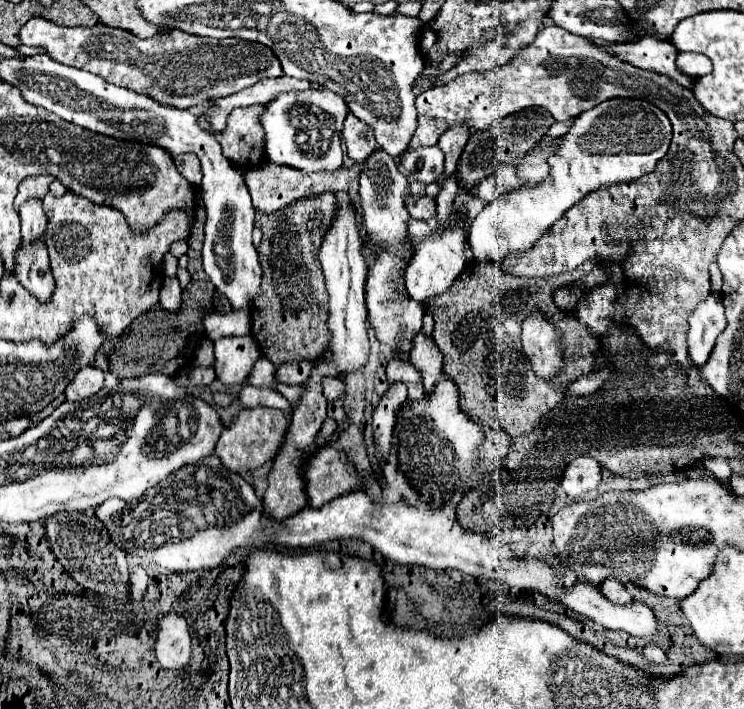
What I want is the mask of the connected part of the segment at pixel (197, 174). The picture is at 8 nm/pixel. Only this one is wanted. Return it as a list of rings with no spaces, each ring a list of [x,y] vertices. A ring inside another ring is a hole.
[[[182,154],[182,156],[176,156],[174,158],[174,164],[176,168],[180,170],[180,174],[194,186],[200,184],[202,180],[202,172],[200,172],[200,160],[196,154]]]

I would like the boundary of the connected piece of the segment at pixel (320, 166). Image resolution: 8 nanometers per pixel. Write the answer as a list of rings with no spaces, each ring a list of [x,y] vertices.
[[[332,90],[288,92],[266,104],[266,108],[262,126],[266,132],[266,158],[270,162],[294,166],[302,172],[342,168],[340,132],[348,114],[348,106],[342,96]]]

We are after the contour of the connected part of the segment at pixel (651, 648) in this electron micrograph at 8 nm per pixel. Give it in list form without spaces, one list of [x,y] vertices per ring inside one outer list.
[[[654,644],[644,646],[644,648],[640,650],[640,654],[642,654],[644,658],[648,658],[654,666],[662,666],[662,664],[666,664],[666,662],[668,662],[666,652],[664,652],[664,650],[660,650],[660,648],[658,648],[658,646],[654,646]]]

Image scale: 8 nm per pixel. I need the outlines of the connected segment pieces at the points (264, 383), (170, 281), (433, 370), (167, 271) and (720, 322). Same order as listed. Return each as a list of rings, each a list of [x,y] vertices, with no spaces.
[[[260,356],[260,360],[256,360],[256,364],[250,370],[250,376],[246,380],[252,386],[262,386],[262,388],[272,388],[278,384],[276,380],[276,366],[266,358]]]
[[[164,278],[164,286],[160,290],[160,306],[168,312],[178,312],[182,304],[182,288],[178,278]]]
[[[420,330],[414,336],[414,346],[410,352],[410,362],[420,370],[424,390],[430,392],[434,382],[440,378],[442,372],[442,356],[438,352],[438,346],[434,344],[434,338]]]
[[[170,252],[164,256],[162,261],[162,269],[164,270],[164,275],[167,277],[176,277],[178,268],[178,260],[174,258]]]
[[[712,292],[704,302],[700,302],[698,308],[692,312],[688,324],[690,324],[688,356],[694,364],[702,366],[714,348],[716,336],[726,328],[724,306],[722,306],[720,294]]]

